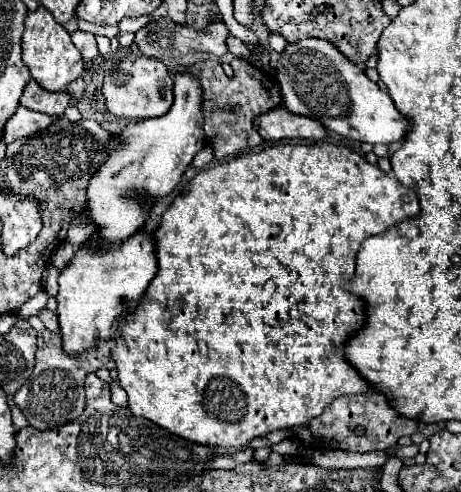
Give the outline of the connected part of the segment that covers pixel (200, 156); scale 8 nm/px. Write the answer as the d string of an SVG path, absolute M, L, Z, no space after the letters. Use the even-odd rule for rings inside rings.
M205 146L202 150L200 150L192 161L192 165L195 168L203 168L207 166L213 159L212 148L209 146Z

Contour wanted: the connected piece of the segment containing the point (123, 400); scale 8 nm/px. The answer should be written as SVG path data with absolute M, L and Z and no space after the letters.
M114 379L110 383L110 390L114 404L120 407L127 406L127 394Z

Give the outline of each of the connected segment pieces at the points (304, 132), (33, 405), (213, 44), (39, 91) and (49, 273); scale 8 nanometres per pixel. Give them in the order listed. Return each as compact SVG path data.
M284 106L262 114L258 120L254 120L254 126L258 128L264 140L286 140L286 138L324 140L326 138L326 128L322 124L318 124L308 116L292 114Z
M44 330L38 334L38 352L36 352L36 366L30 378L30 384L24 384L24 388L14 394L14 404L22 410L28 424L36 430L50 430L58 428L60 424L72 422L76 416L84 410L84 378L90 372L96 372L98 368L114 368L114 340L100 342L96 348L90 348L88 352L80 356L68 356L62 352L60 334L54 334L50 330Z
M160 18L160 20L152 20L146 26L142 26L136 36L134 36L134 46L142 56L148 58L158 58L158 60L166 60L166 58L178 58L178 56L186 56L190 52L208 52L214 56L224 56L228 52L226 48L226 38L228 38L228 28L224 26L224 22L216 22L216 24L208 24L204 30L192 30L188 26L176 24L170 18Z
M30 80L24 88L24 94L20 98L20 104L24 108L52 114L52 116L62 116L64 110L68 108L70 96L66 92L48 92L44 90L36 80Z
M48 266L46 268L46 274L42 276L42 284L44 284L44 290L50 294L50 296L56 296L58 292L58 276L60 276L60 270L56 266Z

